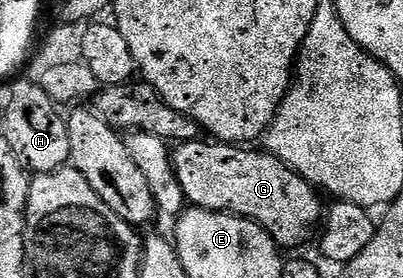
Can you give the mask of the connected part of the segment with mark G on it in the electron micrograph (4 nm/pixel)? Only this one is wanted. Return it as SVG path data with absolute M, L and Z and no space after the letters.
M199 137L193 139L190 143L179 143L173 148L172 158L174 160L174 168L176 169L176 177L180 181L181 188L184 189L186 194L186 201L190 207L203 207L205 211L229 211L231 215L239 215L245 219L251 219L259 223L265 231L274 238L275 243L279 248L287 249L286 247L298 247L301 243L306 243L310 239L310 234L323 222L324 219L324 203L322 207L323 196L319 194L313 185L308 182L304 177L300 177L288 165L284 165L284 161L277 159L275 155L270 154L265 149L259 151L250 151L254 149L247 149L242 145L235 145L233 143L219 143L217 141L207 141L205 138Z

